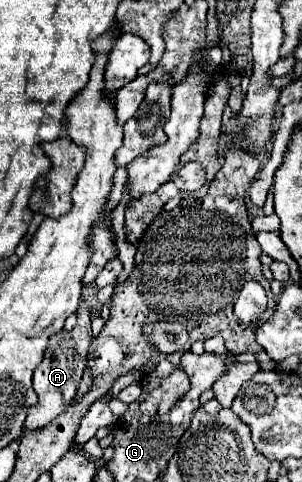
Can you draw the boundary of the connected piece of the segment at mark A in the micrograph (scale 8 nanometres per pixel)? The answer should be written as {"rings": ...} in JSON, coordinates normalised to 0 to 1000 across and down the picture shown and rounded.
{"rings":[[[272,624],[258,637],[258,670],[238,687],[199,687],[166,699],[166,712],[146,728],[139,753],[113,766],[113,811],[126,820],[126,836],[93,849],[86,873],[79,873],[79,898],[139,890],[166,882],[192,861],[205,861],[238,828],[252,824],[258,795],[272,786],[285,749],[291,749],[291,720],[305,707],[305,687],[298,687],[298,645],[285,629]]]}

